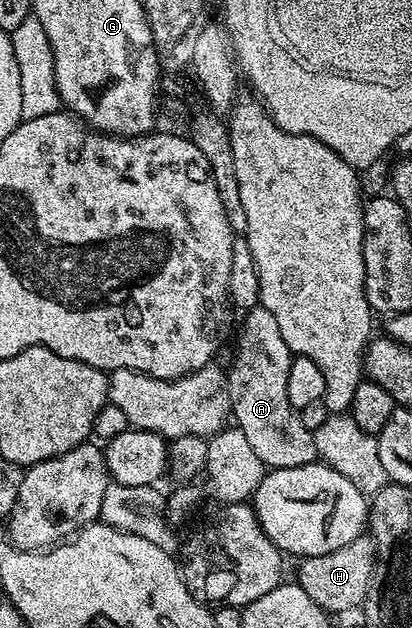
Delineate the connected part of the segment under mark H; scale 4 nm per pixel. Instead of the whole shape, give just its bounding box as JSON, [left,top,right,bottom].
[298,534,376,612]

